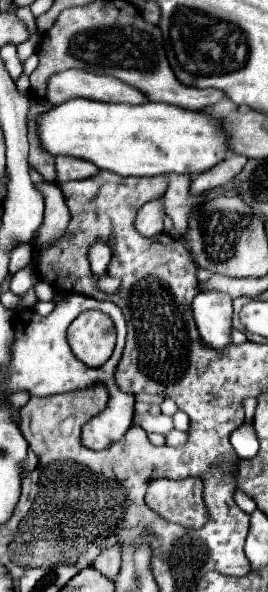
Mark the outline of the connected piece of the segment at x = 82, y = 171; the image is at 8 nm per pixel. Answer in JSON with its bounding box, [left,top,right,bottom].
[57,156,99,184]

